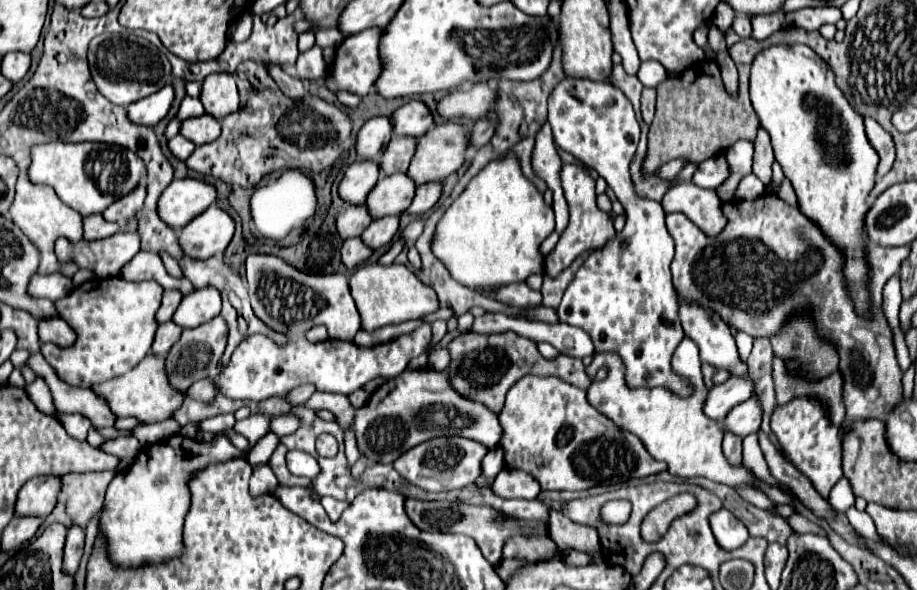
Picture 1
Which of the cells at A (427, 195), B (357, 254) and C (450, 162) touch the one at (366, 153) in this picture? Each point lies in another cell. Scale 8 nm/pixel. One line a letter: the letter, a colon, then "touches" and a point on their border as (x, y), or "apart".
A: apart
B: apart
C: apart

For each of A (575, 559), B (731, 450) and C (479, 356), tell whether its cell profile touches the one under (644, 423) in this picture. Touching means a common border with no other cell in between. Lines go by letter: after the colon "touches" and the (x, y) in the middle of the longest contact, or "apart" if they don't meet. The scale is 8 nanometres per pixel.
A: apart
B: touches (723, 452)
C: touches (587, 377)

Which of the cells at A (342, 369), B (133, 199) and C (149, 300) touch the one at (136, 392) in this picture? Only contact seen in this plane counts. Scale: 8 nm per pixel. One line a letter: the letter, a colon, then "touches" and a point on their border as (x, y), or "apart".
A: touches (214, 384)
B: apart
C: touches (120, 375)

